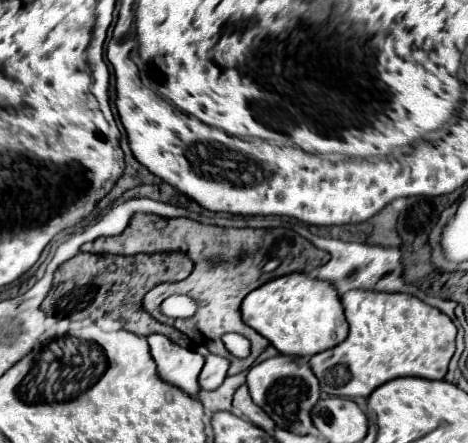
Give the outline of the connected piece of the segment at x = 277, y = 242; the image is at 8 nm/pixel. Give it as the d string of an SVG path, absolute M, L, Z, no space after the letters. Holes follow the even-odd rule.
M135 213L129 221L129 227L121 235L115 237L99 237L91 243L85 243L81 251L85 253L115 253L115 255L135 255L135 253L155 253L155 243L159 243L159 251L183 251L187 257L195 263L193 273L179 281L179 283L165 283L155 289L151 289L145 299L143 307L161 323L173 325L179 331L187 333L195 345L205 345L209 353L227 357L229 359L229 375L237 375L241 371L247 371L253 361L259 357L259 353L269 345L265 337L261 337L257 331L247 327L241 319L239 307L243 297L261 287L261 283L267 283L275 277L301 271L309 273L319 265L325 265L329 261L329 255L317 247L313 247L307 239L299 237L293 231L287 229L225 229L225 227L215 227L215 225L203 225L191 219L163 219L157 215L147 215L147 213ZM269 259L279 259L281 269L265 273L261 267ZM183 293L193 297L199 303L199 309L193 317L189 319L171 319L165 317L159 309L161 301L169 295ZM223 333L239 333L251 341L251 355L245 359L237 359L227 353L221 335Z

